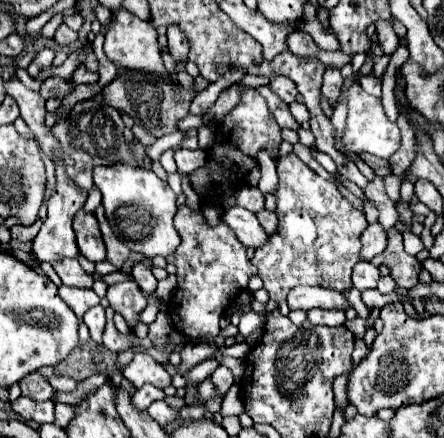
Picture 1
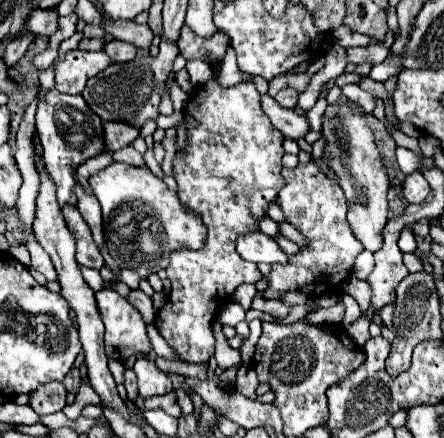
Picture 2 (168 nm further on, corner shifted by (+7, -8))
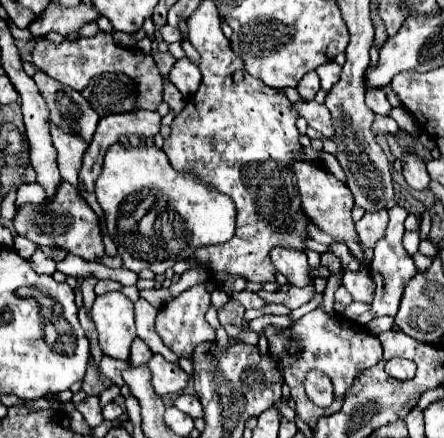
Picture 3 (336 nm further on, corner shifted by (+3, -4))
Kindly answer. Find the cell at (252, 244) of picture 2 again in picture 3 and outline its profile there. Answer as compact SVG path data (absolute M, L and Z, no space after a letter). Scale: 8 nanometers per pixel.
M275 246L269 254L271 254L273 266L289 280L289 284L307 286L311 282L311 278L307 274L309 272L309 264L307 264L305 252L293 250L293 248Z

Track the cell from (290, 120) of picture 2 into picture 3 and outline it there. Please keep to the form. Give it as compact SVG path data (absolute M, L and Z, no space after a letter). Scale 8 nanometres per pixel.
M295 102L293 108L297 110L299 116L303 116L307 120L307 124L311 128L319 130L327 138L333 138L331 116L329 116L329 110L323 104L317 104L317 102Z

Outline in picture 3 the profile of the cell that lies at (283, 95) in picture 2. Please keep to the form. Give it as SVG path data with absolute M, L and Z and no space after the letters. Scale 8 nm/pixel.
M307 72L303 78L301 78L301 82L297 84L297 90L299 90L299 94L301 94L301 98L303 100L307 100L307 102L311 102L313 98L315 98L315 94L319 92L319 76L315 74L315 72Z

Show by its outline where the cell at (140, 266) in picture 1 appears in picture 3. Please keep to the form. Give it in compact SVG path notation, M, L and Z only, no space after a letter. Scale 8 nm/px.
M139 298L135 302L135 322L137 322L137 336L151 348L153 354L161 354L163 358L177 362L177 356L173 352L169 352L163 344L163 340L157 336L155 332L155 316L157 316L157 308L151 306L145 298Z

